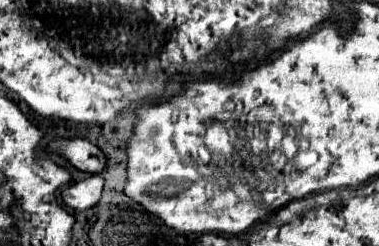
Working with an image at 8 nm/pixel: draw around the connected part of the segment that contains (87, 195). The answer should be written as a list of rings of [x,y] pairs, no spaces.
[[[94,174],[86,180],[74,182],[68,188],[64,188],[62,200],[64,200],[66,206],[70,206],[74,210],[88,210],[100,200],[102,186],[104,186],[104,180],[98,174]]]

